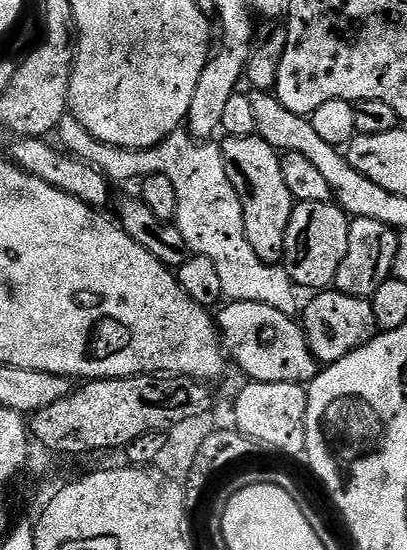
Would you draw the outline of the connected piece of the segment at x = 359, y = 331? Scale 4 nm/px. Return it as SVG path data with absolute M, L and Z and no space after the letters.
M323 289L312 295L315 296L308 303L306 300L302 308L301 326L303 332L307 334L309 349L320 364L326 365L341 361L341 357L361 349L361 345L375 338L379 326L377 317L373 317L373 309L368 300L358 299L334 289Z

